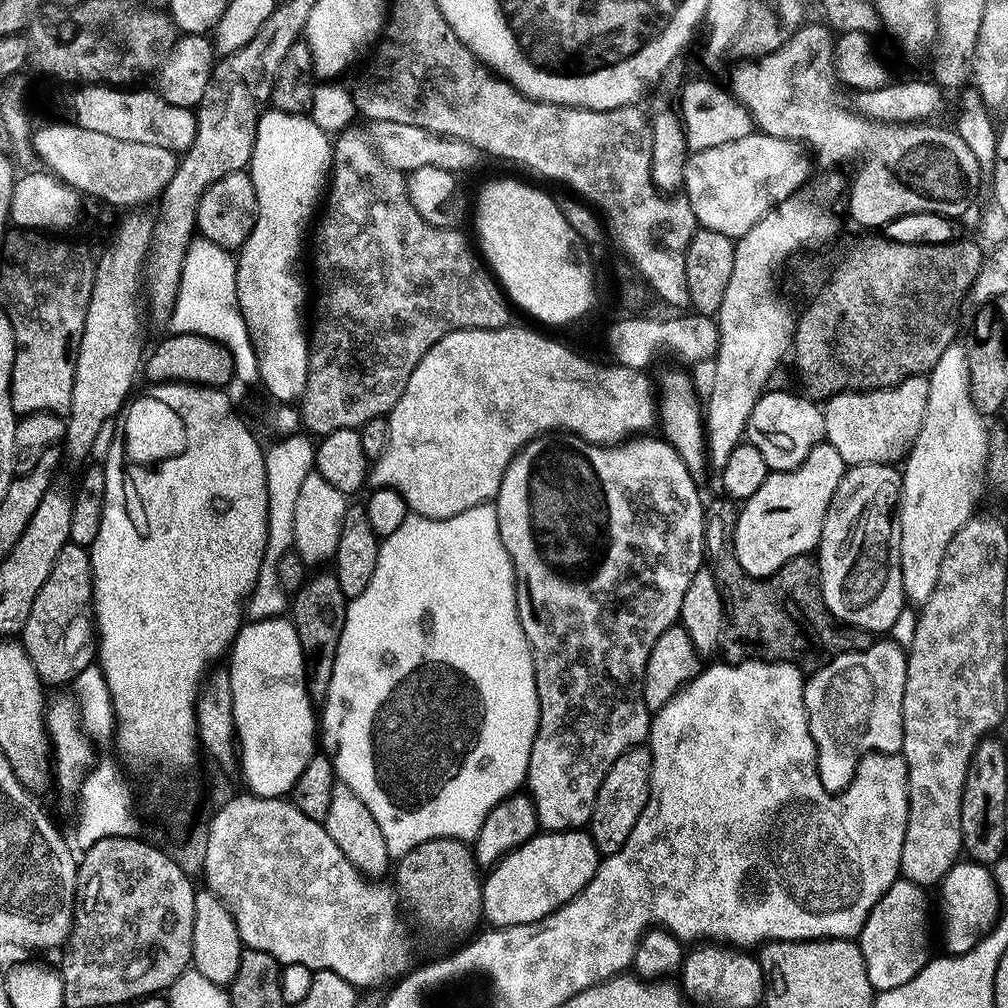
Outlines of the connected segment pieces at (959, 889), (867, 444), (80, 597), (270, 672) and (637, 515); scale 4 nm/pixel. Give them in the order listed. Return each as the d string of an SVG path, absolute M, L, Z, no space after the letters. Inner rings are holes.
M957 862L938 885L940 912L944 915L944 944L949 953L961 956L971 950L1000 916L1000 891L991 871L983 864Z
M911 376L892 388L875 388L872 392L840 392L823 405L824 440L842 454L848 466L901 461L918 438L918 430L922 430L927 397L927 376Z
M71 542L62 546L62 550L54 562L54 570L50 570L50 578L46 578L46 582L42 582L42 590L38 590L38 598L34 598L34 606L30 606L30 618L26 618L22 643L34 670L40 675L40 679L45 685L71 685L78 678L78 674L82 674L82 670L93 667L98 644L94 639L92 562L89 549Z
M265 618L262 620L253 620L245 623L241 627L239 634L236 635L236 640L232 643L230 649L230 657L232 661L226 664L228 673L230 674L230 690L234 696L234 708L232 718L234 720L235 742L238 745L238 772L244 775L244 784L249 793L253 796L261 796L262 798L284 798L291 793L294 782L298 782L298 777L301 776L302 770L306 770L306 762L310 762L312 756L318 752L318 716L312 707L314 701L308 695L308 679L304 677L304 655L302 654L302 646L298 642L298 634L294 630L291 619L271 620Z
M541 434L521 448L508 463L500 489L495 498L498 514L498 530L502 542L512 559L512 569L516 575L516 609L530 654L534 662L534 678L540 717L537 720L534 746L530 750L530 766L526 781L527 795L531 796L536 811L536 823L546 832L566 832L580 830L592 819L594 798L606 770L628 748L643 745L648 738L650 710L640 697L640 685L644 679L646 662L654 642L666 629L679 621L682 610L682 597L690 578L705 563L704 550L704 505L700 492L696 489L697 477L682 462L676 447L663 438L632 438L619 446L588 444L585 440L571 434L557 438L552 434Z

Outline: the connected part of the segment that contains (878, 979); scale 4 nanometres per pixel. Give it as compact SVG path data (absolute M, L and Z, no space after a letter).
M898 878L868 912L858 943L866 962L867 977L872 988L879 993L905 985L923 970L930 959L925 892L923 885Z

